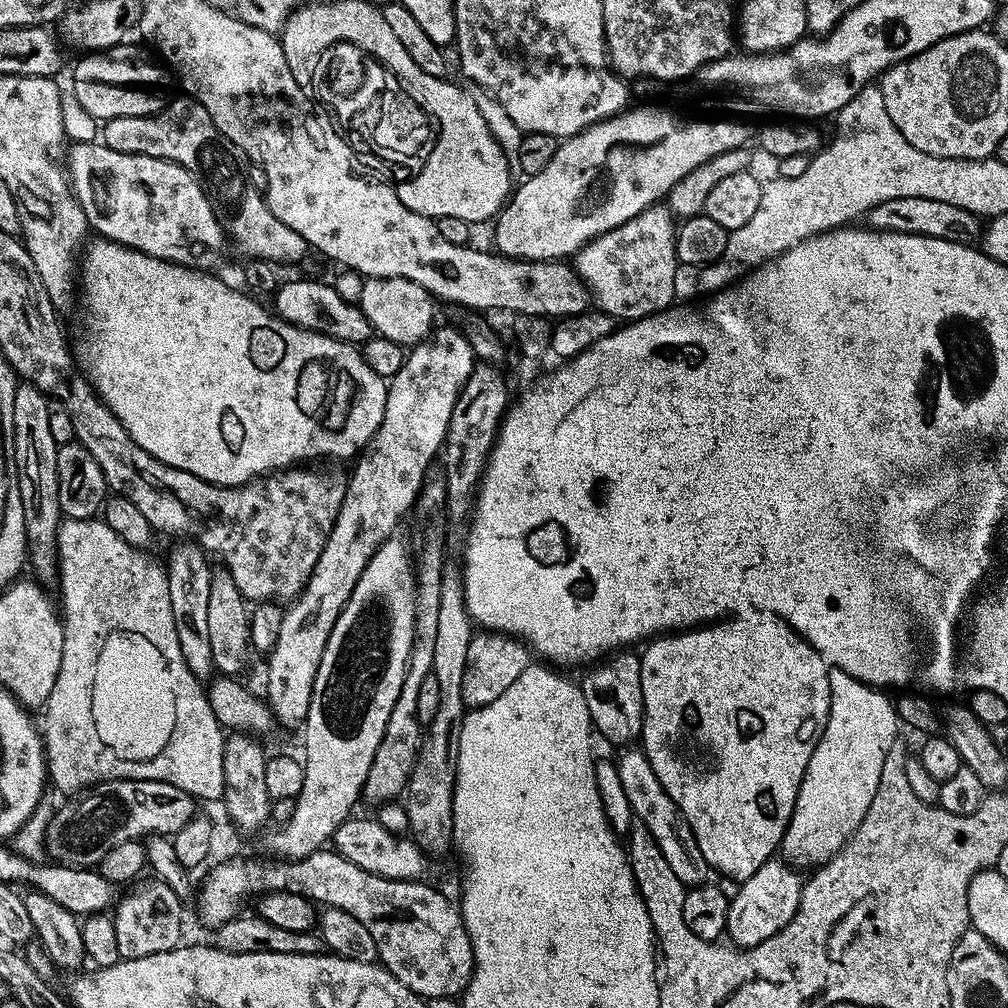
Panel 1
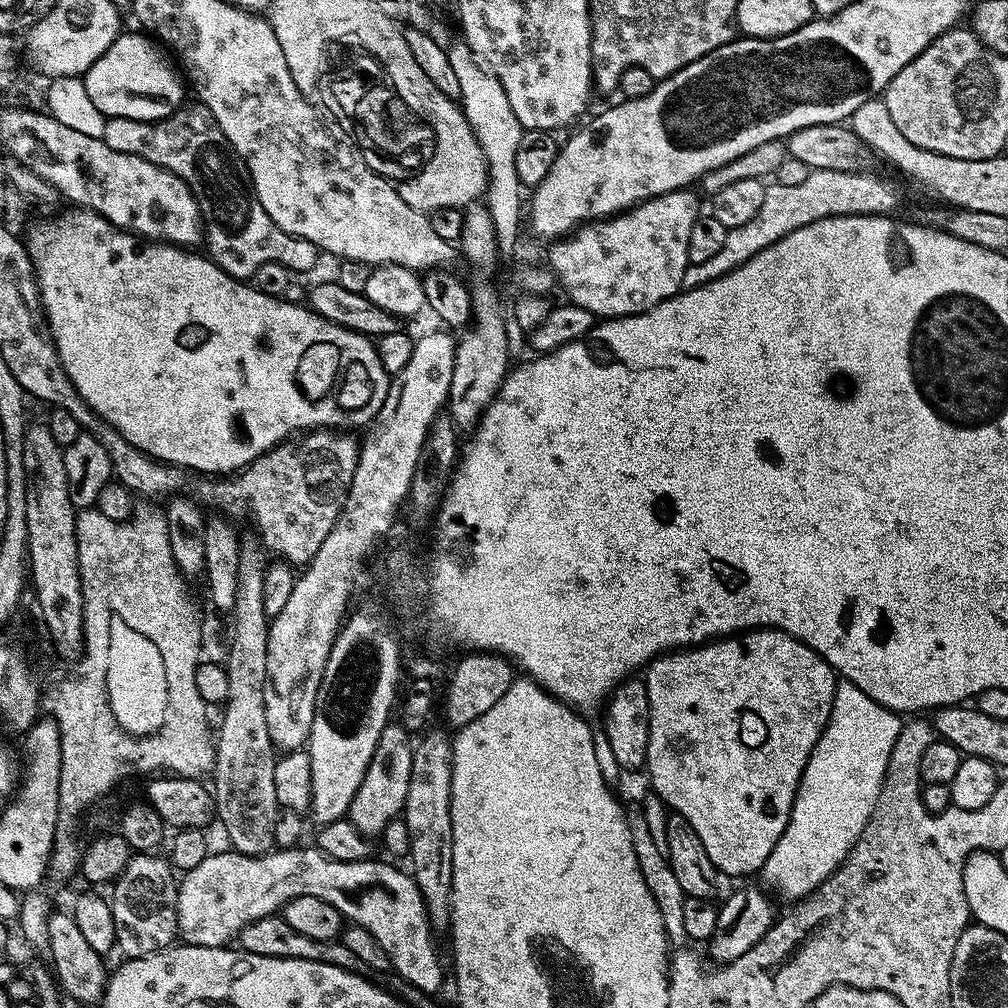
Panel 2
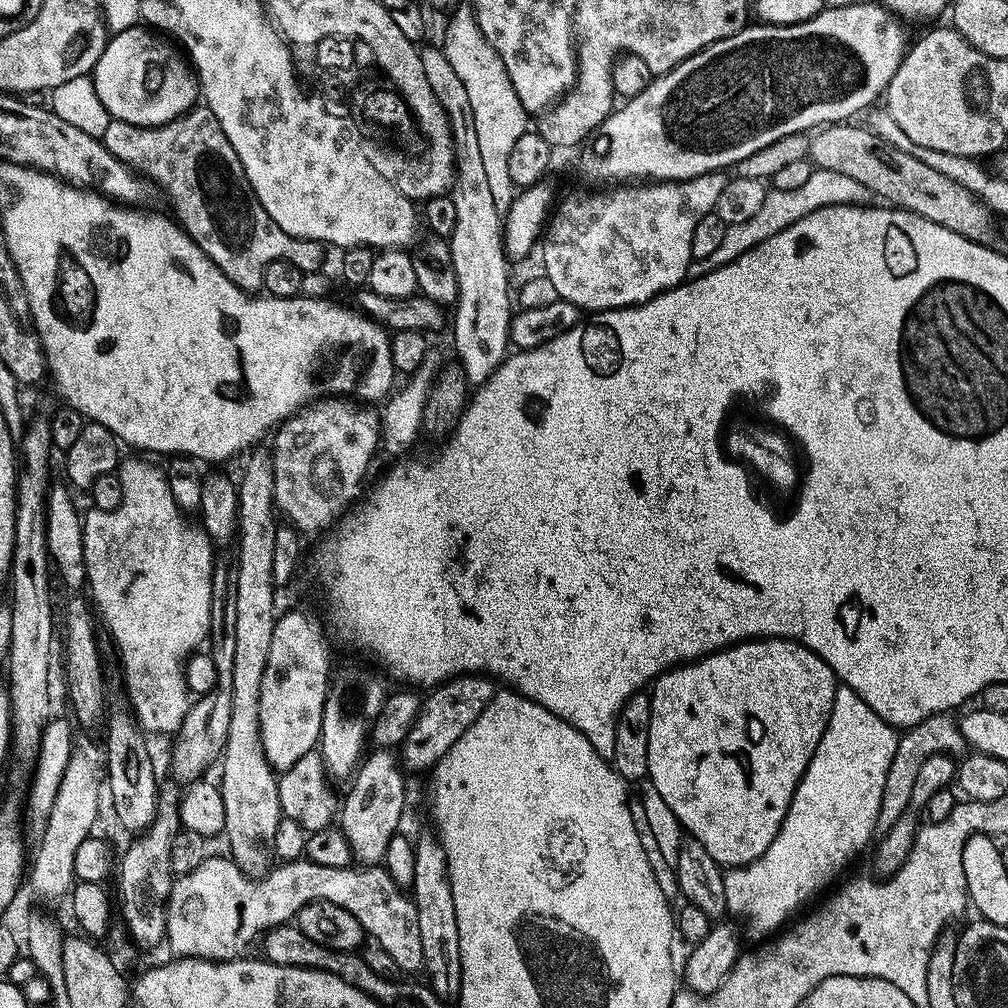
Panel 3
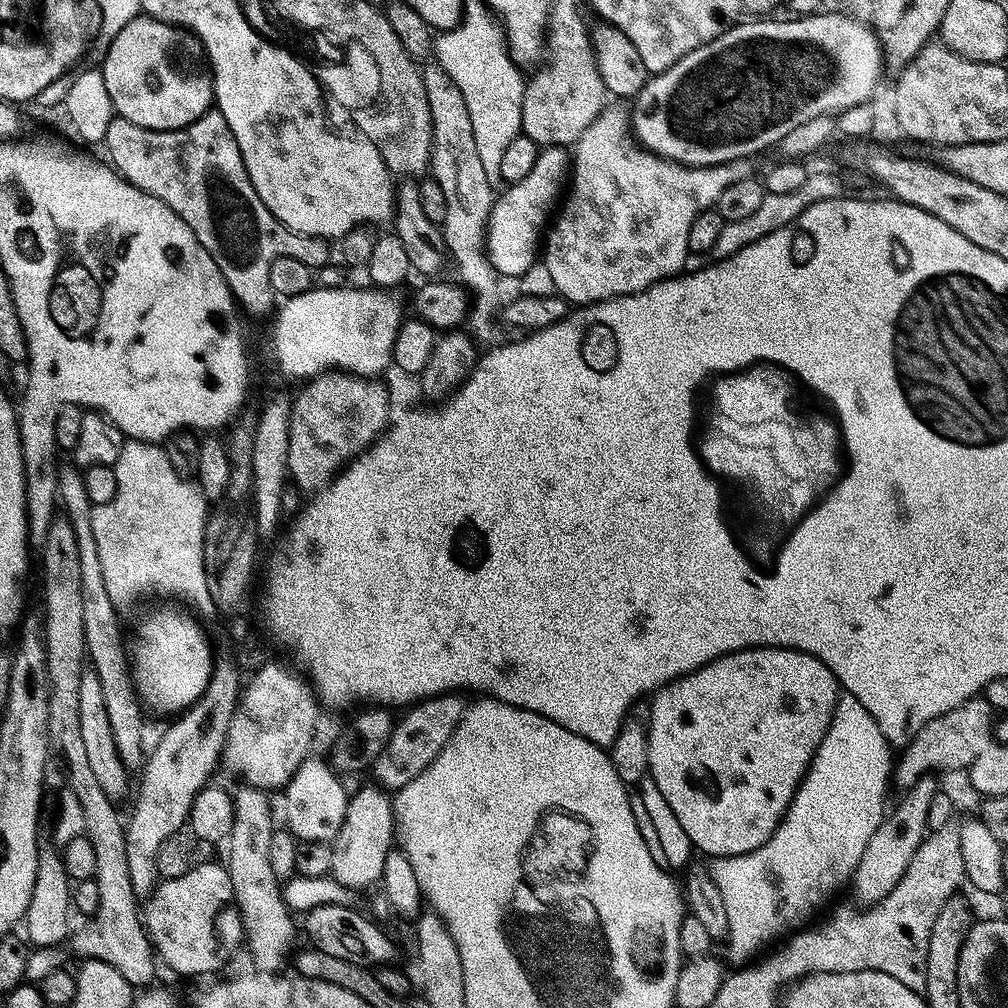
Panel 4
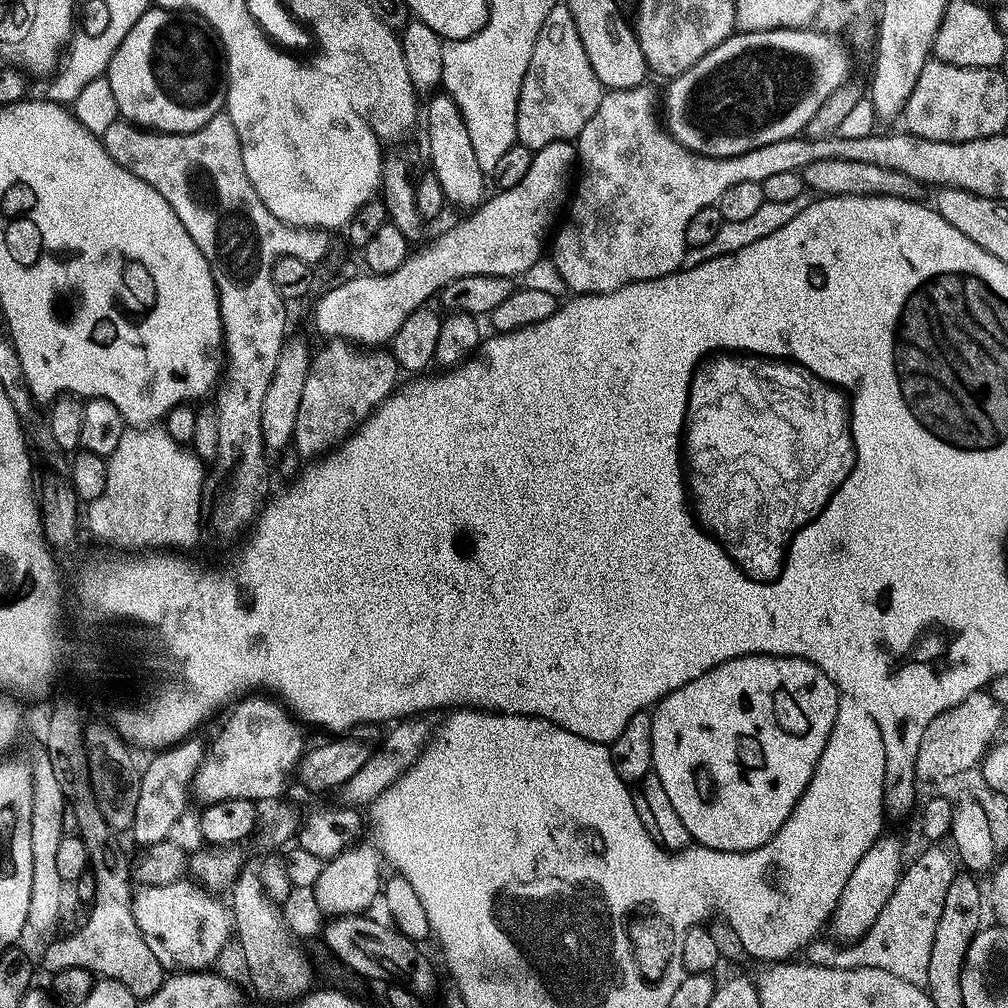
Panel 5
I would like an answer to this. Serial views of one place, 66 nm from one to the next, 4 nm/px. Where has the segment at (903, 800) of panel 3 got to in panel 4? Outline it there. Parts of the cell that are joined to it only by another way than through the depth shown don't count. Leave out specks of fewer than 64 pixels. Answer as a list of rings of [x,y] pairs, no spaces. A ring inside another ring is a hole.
[[[973,698],[967,700],[963,706],[950,710],[938,718],[934,718],[915,736],[907,748],[899,753],[898,759],[894,764],[894,784],[900,787],[900,790],[907,790],[912,787],[913,782],[929,773],[939,773],[939,768],[960,768],[966,770],[972,765],[972,760],[978,758],[981,748],[989,743],[994,736],[994,713],[992,707],[984,701],[983,698]]]

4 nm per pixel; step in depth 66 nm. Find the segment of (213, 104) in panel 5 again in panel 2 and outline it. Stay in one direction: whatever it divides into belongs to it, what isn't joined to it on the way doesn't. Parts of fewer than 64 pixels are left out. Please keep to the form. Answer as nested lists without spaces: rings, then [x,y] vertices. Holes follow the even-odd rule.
[[[136,32],[121,34],[82,79],[91,101],[104,117],[161,120],[185,103],[186,84],[181,73],[172,69],[173,61],[164,57],[165,49],[155,39]]]

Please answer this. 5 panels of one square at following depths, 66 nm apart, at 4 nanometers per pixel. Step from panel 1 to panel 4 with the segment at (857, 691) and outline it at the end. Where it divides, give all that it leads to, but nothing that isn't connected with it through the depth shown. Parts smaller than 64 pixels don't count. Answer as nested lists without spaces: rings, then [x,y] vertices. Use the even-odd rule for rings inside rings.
[[[847,694],[837,695],[832,721],[812,759],[812,767],[800,781],[792,805],[780,819],[780,825],[772,837],[758,850],[750,850],[750,854],[722,856],[711,861],[712,877],[714,882],[718,882],[718,890],[722,890],[722,899],[726,901],[730,944],[742,955],[748,956],[759,948],[767,949],[771,940],[779,941],[793,930],[807,925],[808,915],[835,888],[843,884],[845,887],[851,881],[858,862],[862,862],[862,854],[870,843],[870,837],[885,818],[884,795],[888,792],[888,784],[890,788],[893,772],[893,749],[878,722],[874,722],[870,710],[866,710],[858,698]]]

